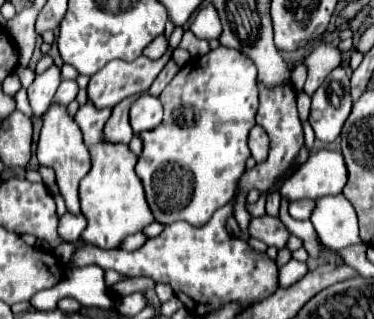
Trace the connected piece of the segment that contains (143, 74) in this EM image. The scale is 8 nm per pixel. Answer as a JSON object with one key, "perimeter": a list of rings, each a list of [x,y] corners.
{"perimeter":[[[168,47],[168,51],[158,61],[152,61],[144,55],[132,63],[110,61],[90,79],[88,99],[102,109],[114,107],[126,97],[146,93],[166,61],[171,59],[172,51],[173,48]]]}

